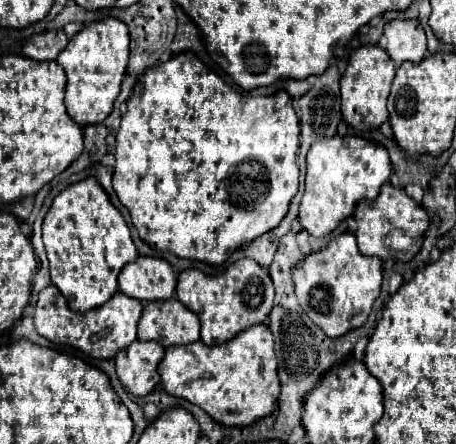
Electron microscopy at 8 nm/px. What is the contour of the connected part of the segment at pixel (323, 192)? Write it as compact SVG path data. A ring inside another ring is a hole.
M335 135L331 139L317 141L307 153L307 177L305 193L299 205L299 223L313 237L331 233L339 221L349 217L361 199L375 199L379 187L389 181L393 165L387 149L377 143L355 135Z

